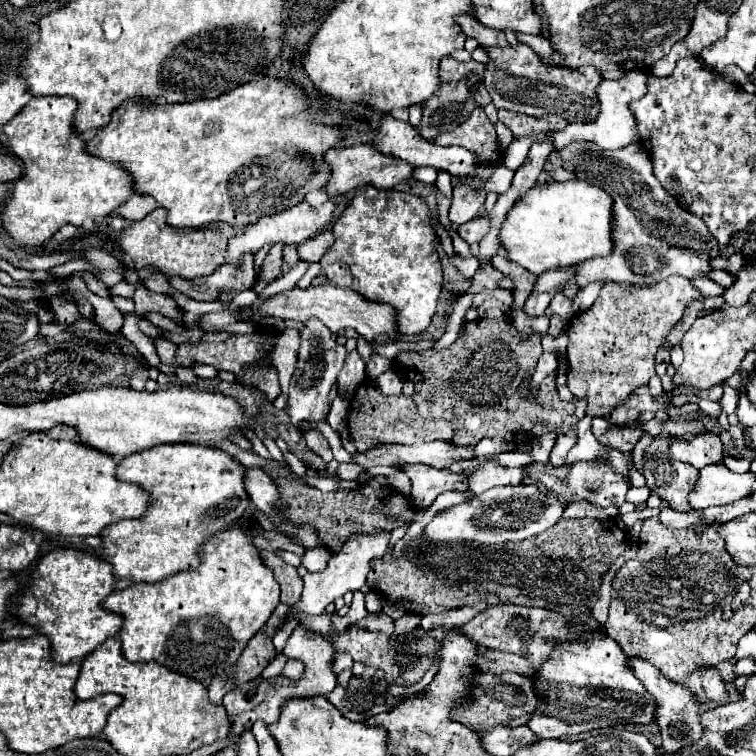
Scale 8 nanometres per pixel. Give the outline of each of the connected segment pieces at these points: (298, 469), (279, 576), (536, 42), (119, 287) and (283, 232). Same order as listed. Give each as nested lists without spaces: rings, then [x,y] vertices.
[[[287,452],[284,454],[284,459],[291,471],[297,475],[305,474],[307,467],[306,465],[296,457],[292,452]]]
[[[262,550],[260,558],[274,572],[274,578],[280,584],[280,590],[282,590],[282,602],[288,604],[288,606],[296,604],[300,594],[302,594],[302,578],[298,576],[296,568],[290,566],[290,564],[284,564],[284,560],[274,552]]]
[[[516,32],[517,38],[520,42],[530,46],[537,54],[550,59],[555,56],[556,52],[552,48],[548,39],[543,36],[534,36]]]
[[[123,279],[116,285],[110,288],[110,292],[113,295],[122,296],[125,298],[132,298],[134,291],[138,286],[142,286],[142,281],[140,280],[138,284],[133,285],[125,282]]]
[[[326,200],[322,206],[316,206],[316,208],[310,208],[306,202],[300,202],[300,204],[296,204],[292,208],[286,208],[286,210],[278,212],[278,214],[264,216],[256,224],[248,224],[244,234],[230,238],[230,242],[228,242],[228,260],[226,262],[234,264],[234,266],[240,266],[240,258],[246,252],[256,254],[264,244],[276,244],[276,242],[302,244],[308,238],[316,236],[320,230],[324,230],[332,222],[332,218],[334,218],[334,202],[332,200]]]

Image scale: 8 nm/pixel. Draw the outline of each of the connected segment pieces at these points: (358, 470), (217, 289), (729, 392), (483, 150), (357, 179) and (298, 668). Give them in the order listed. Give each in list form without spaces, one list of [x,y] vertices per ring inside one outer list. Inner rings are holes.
[[[341,463],[336,474],[341,480],[354,480],[362,473],[362,471],[363,468],[357,464]]]
[[[248,254],[244,258],[244,266],[240,270],[232,270],[232,266],[224,264],[214,274],[196,278],[196,280],[182,280],[182,278],[170,278],[168,280],[172,288],[178,292],[194,298],[194,300],[218,300],[222,292],[242,292],[248,288],[254,288],[256,284],[256,270],[254,270],[254,256]]]
[[[724,384],[724,396],[722,396],[722,400],[720,400],[722,412],[726,412],[726,414],[734,414],[736,404],[738,404],[738,392],[736,392],[734,388],[730,388],[730,386]]]
[[[484,108],[472,110],[468,120],[456,126],[452,132],[444,132],[436,136],[436,144],[438,142],[444,142],[442,146],[462,146],[474,152],[476,166],[482,166],[486,162],[498,162],[504,158],[494,124],[486,118]]]
[[[356,144],[350,148],[332,148],[324,154],[324,160],[330,164],[330,180],[324,186],[324,190],[330,198],[346,196],[346,194],[354,192],[356,188],[364,188],[368,184],[376,186],[380,190],[388,190],[388,188],[400,184],[402,180],[408,180],[414,170],[412,164],[392,158],[392,156],[384,156],[370,144]]]
[[[292,658],[282,668],[282,674],[292,678],[292,680],[298,680],[298,676],[302,676],[302,672],[304,672],[304,664],[300,660],[292,660]]]

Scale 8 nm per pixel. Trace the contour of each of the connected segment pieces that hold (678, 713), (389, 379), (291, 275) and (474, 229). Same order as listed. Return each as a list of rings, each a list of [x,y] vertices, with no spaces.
[[[630,656],[628,658],[628,666],[636,674],[636,678],[640,678],[642,686],[646,686],[648,694],[652,694],[652,698],[656,698],[656,724],[660,726],[660,732],[662,732],[662,744],[664,744],[662,748],[666,752],[678,752],[680,748],[684,748],[684,746],[692,744],[694,740],[698,740],[700,734],[702,734],[702,726],[700,726],[700,714],[702,714],[702,710],[700,710],[698,702],[692,698],[692,694],[688,692],[688,688],[684,688],[682,684],[666,680],[644,658]]]
[[[388,370],[384,374],[380,374],[376,378],[376,388],[380,394],[384,396],[390,396],[390,394],[400,394],[402,392],[402,378],[394,372],[394,370]]]
[[[299,261],[297,265],[291,269],[283,277],[279,277],[271,282],[259,294],[259,297],[265,298],[276,295],[285,290],[291,290],[296,287],[297,282],[302,278],[308,269],[309,263]]]
[[[486,214],[486,216],[480,218],[480,220],[470,220],[470,222],[466,222],[466,224],[458,226],[456,234],[458,234],[464,242],[468,242],[468,244],[472,244],[472,242],[480,242],[482,236],[484,236],[484,234],[488,232],[488,228],[490,228],[488,218],[490,218],[490,216]]]

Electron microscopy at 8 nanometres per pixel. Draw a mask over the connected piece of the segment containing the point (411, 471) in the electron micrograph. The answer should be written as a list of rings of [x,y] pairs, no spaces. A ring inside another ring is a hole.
[[[426,464],[401,466],[412,482],[412,496],[418,508],[428,508],[436,496],[444,490],[468,490],[468,478],[464,474],[454,474],[450,470],[436,470]]]

